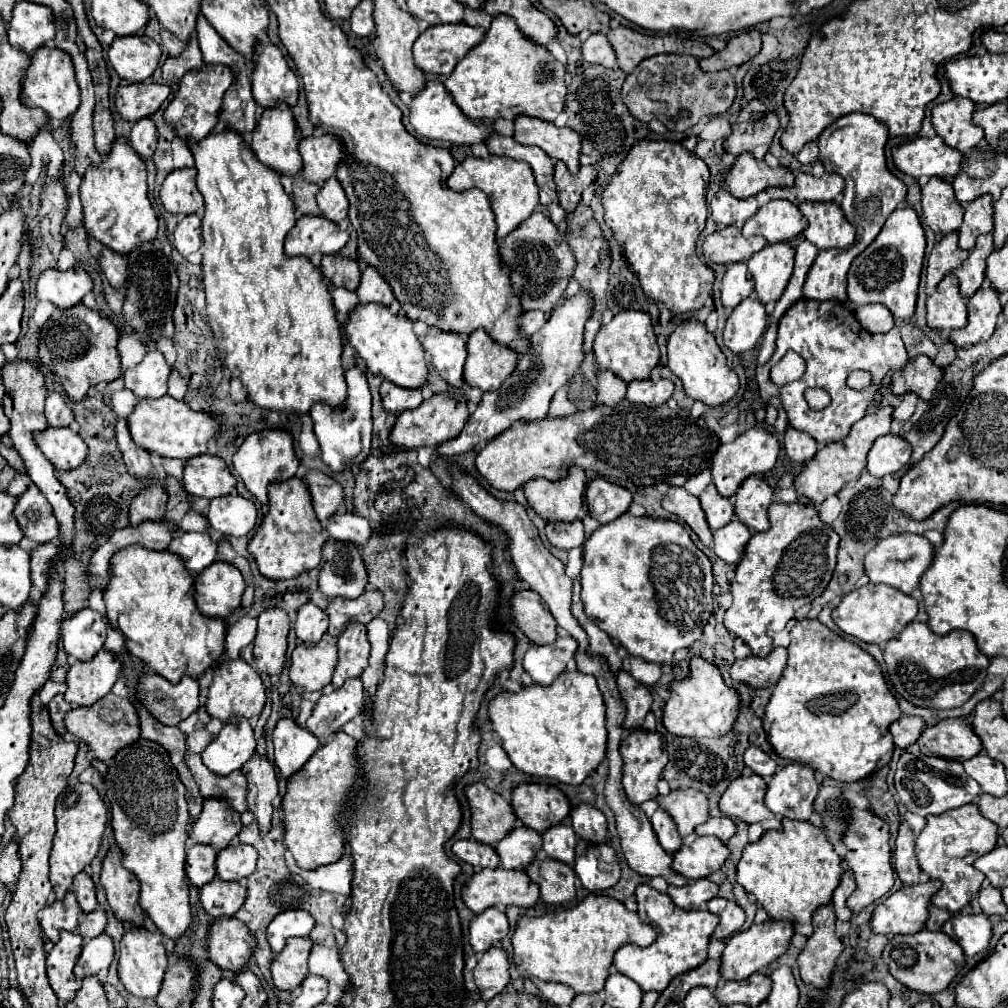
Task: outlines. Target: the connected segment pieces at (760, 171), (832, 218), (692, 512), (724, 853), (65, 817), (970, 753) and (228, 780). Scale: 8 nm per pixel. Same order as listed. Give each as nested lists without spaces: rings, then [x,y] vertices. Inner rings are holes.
[[[743,153],[729,169],[725,183],[733,197],[747,199],[769,187],[791,187],[795,183],[795,175],[787,167],[769,167],[751,153]]]
[[[833,201],[829,203],[801,203],[799,209],[809,219],[807,229],[803,231],[817,249],[845,249],[855,241],[855,227],[845,219],[841,207]]]
[[[673,487],[673,489],[667,491],[667,495],[663,499],[663,507],[669,513],[681,517],[695,531],[695,535],[699,537],[699,541],[703,545],[711,547],[713,535],[711,535],[711,529],[709,529],[709,525],[705,521],[705,513],[703,513],[697,497],[689,495],[683,487]]]
[[[697,837],[691,845],[681,845],[673,853],[671,869],[687,879],[703,879],[719,871],[727,861],[729,849],[715,837]]]
[[[75,783],[75,785],[69,785],[57,797],[55,817],[57,817],[57,831],[55,831],[51,859],[49,859],[49,863],[51,863],[49,881],[53,885],[53,891],[57,893],[57,899],[63,899],[69,885],[73,883],[73,877],[79,871],[83,871],[99,851],[101,837],[103,837],[105,825],[107,825],[107,807],[93,785]]]
[[[945,719],[923,729],[917,745],[923,755],[945,757],[961,763],[975,757],[983,749],[981,739],[967,719]]]
[[[185,753],[185,763],[189,767],[189,771],[193,773],[195,783],[199,785],[201,795],[207,797],[219,797],[219,799],[227,799],[227,803],[231,803],[231,807],[239,813],[247,811],[247,777],[241,771],[233,771],[231,775],[215,775],[211,773],[203,761],[201,755],[197,753]]]

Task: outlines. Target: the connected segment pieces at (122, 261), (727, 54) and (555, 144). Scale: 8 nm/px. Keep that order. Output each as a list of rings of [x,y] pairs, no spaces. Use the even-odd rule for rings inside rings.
[[[89,239],[91,255],[99,261],[105,277],[113,287],[125,287],[127,285],[127,259],[125,255],[117,255],[115,251],[103,247],[97,239]]]
[[[757,29],[739,33],[727,41],[727,47],[723,51],[717,51],[715,55],[701,59],[699,65],[703,71],[721,71],[729,69],[733,65],[743,65],[751,57],[755,57],[761,49],[761,33]]]
[[[515,119],[513,139],[521,145],[537,145],[549,157],[559,159],[575,175],[579,171],[581,137],[569,127],[555,127],[553,123],[543,123],[541,119]]]

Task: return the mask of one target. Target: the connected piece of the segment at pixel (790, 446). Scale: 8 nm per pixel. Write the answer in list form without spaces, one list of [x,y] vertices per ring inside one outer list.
[[[785,429],[785,451],[793,461],[805,463],[817,453],[817,441],[799,429]]]

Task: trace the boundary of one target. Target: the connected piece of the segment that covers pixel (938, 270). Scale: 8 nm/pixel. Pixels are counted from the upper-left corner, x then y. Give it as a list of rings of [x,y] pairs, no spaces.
[[[957,233],[943,235],[927,259],[927,291],[933,293],[937,283],[945,275],[961,267],[967,257],[969,257],[969,251],[963,251],[957,245]]]

